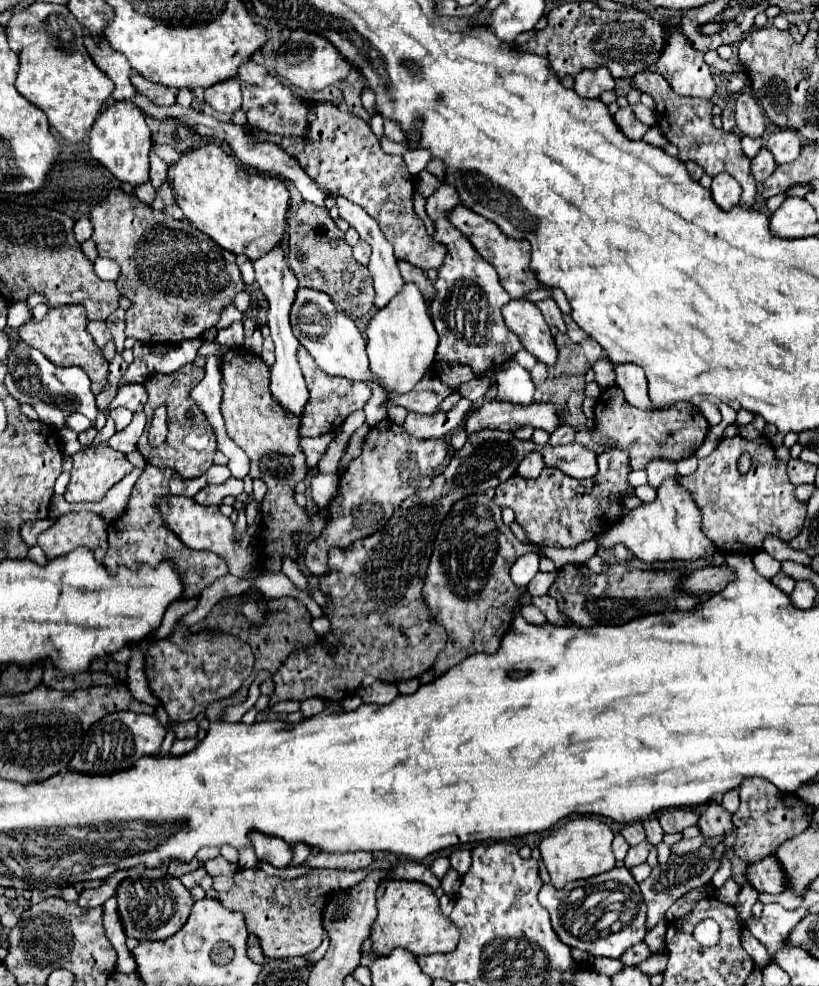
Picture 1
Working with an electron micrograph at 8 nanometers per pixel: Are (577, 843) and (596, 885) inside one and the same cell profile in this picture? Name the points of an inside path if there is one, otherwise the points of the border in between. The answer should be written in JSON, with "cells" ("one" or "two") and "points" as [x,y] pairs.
{"cells":"two","points":[[550,883],[555,888],[561,889],[569,882],[591,878],[591,876],[603,874],[603,872],[608,872],[615,867]]}

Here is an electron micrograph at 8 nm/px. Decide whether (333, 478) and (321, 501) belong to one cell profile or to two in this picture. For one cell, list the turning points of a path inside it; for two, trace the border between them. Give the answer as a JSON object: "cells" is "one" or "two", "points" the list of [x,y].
{"cells":"one","points":[[326,490]]}

